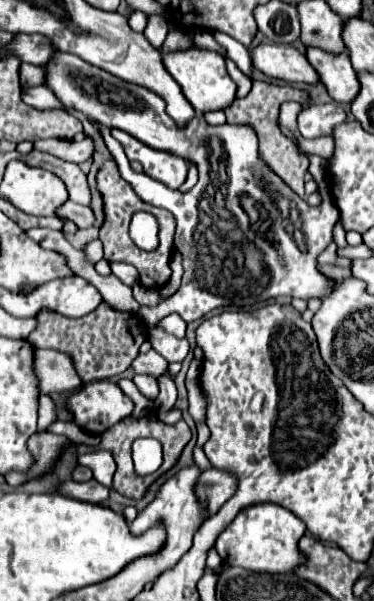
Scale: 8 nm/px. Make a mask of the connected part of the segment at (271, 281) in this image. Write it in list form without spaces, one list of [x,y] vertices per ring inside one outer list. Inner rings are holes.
[[[53,50],[51,58],[57,58],[57,62],[53,62],[53,66],[45,68],[45,86],[59,98],[59,102],[65,108],[79,110],[87,118],[99,122],[97,126],[103,134],[105,144],[109,146],[111,154],[115,156],[121,176],[131,182],[133,190],[145,202],[167,208],[169,212],[173,212],[173,216],[177,220],[175,248],[183,254],[183,268],[185,268],[183,282],[171,298],[161,300],[153,308],[147,308],[147,306],[139,308],[137,318],[141,318],[141,322],[145,322],[147,327],[153,328],[157,320],[161,320],[163,316],[171,314],[171,312],[177,312],[185,322],[193,322],[221,306],[253,306],[257,302],[265,302],[265,300],[277,298],[277,296],[291,296],[291,298],[303,298],[303,300],[319,298],[321,300],[321,298],[325,298],[325,294],[329,294],[329,286],[333,286],[335,280],[327,278],[325,274],[321,274],[317,270],[317,256],[333,242],[333,228],[339,220],[339,212],[333,206],[329,190],[323,192],[323,202],[321,202],[321,206],[315,206],[315,208],[309,206],[305,200],[301,200],[297,194],[293,194],[293,190],[277,174],[273,174],[265,166],[265,162],[261,162],[257,158],[257,134],[251,126],[245,126],[245,124],[237,126],[237,124],[229,124],[229,122],[225,122],[221,126],[211,126],[203,120],[203,116],[195,116],[187,126],[177,128],[175,122],[165,114],[165,102],[151,90],[141,88],[137,84],[123,82],[121,78],[117,78],[105,70],[97,70],[97,66],[89,66],[85,60],[77,58],[75,54],[65,54],[61,50]],[[109,128],[125,130],[151,148],[167,150],[185,160],[195,162],[199,168],[199,182],[195,184],[193,190],[179,192],[179,198],[177,198],[177,192],[169,190],[167,186],[161,186],[161,182],[151,180],[145,174],[135,174],[129,168],[129,162],[127,162],[127,156],[125,156],[121,144],[111,136]],[[281,204],[287,204],[287,214],[289,214],[287,226],[283,222],[285,216],[283,216]]]

